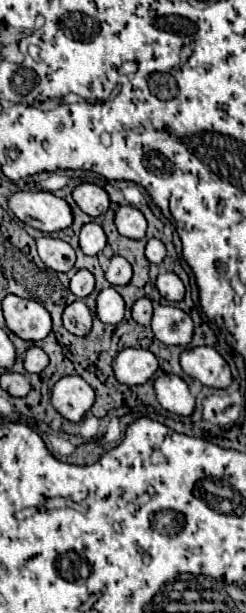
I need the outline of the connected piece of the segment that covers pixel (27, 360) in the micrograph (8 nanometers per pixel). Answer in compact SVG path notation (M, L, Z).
M30 347L24 355L24 369L28 373L40 373L48 365L48 355L40 347Z

